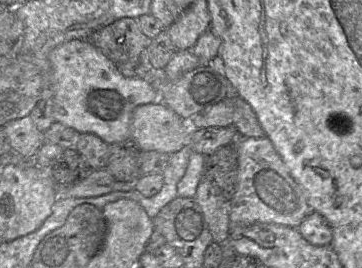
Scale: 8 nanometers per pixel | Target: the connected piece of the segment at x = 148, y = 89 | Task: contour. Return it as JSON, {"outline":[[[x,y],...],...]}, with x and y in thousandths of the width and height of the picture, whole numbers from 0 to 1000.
{"outline":[[[204,146],[160,168],[135,198],[138,317],[146,347],[149,455],[215,496],[251,496],[298,541],[359,519],[359,444],[367,410],[395,388],[436,377],[439,347],[409,291],[343,287],[323,239],[279,198],[243,146]]]}

